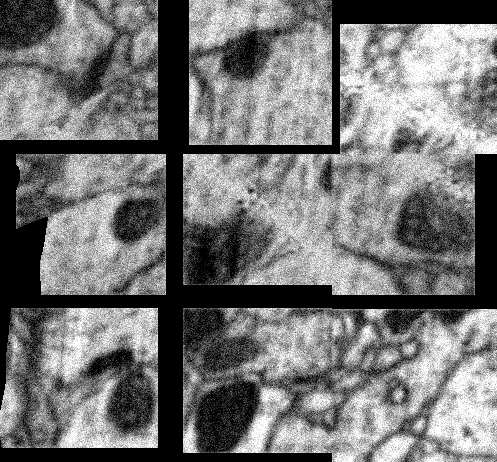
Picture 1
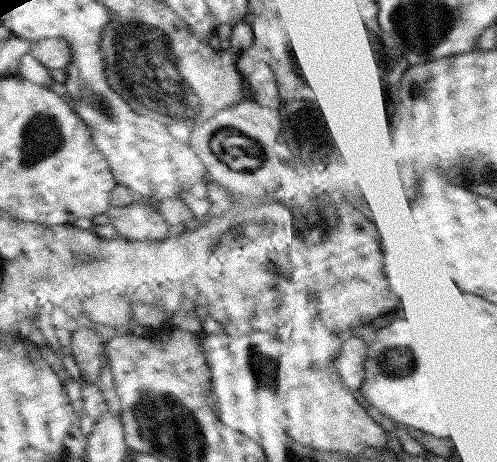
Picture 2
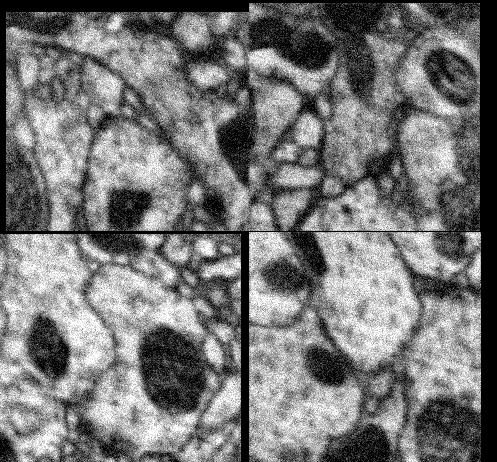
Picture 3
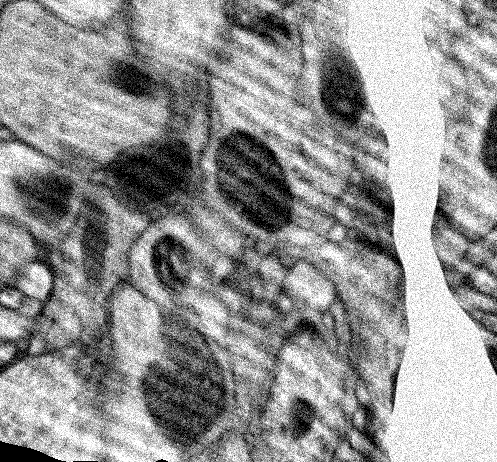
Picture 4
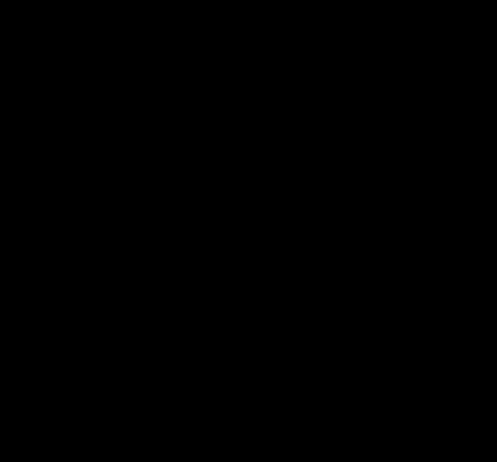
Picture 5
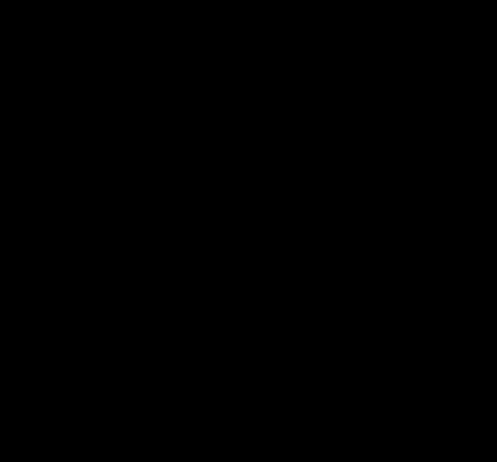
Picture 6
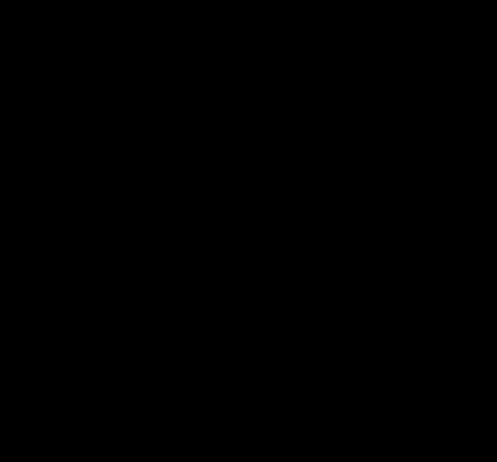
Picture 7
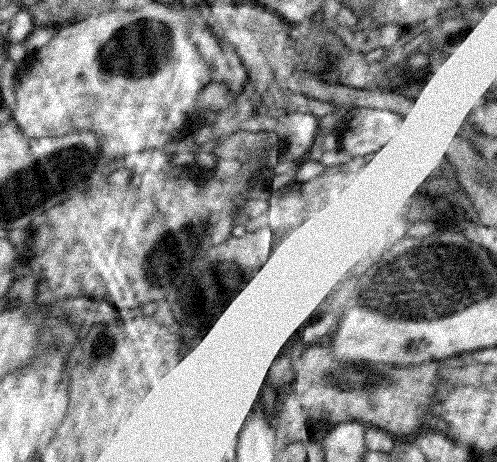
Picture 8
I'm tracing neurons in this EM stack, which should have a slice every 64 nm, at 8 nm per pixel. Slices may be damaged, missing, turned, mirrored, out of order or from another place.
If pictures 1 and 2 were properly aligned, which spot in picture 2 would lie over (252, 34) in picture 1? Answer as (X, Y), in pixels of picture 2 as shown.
(462, 182)

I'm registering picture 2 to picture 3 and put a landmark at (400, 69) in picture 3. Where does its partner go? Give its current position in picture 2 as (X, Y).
(272, 82)

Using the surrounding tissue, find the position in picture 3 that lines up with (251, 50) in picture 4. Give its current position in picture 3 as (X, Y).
(443, 314)

